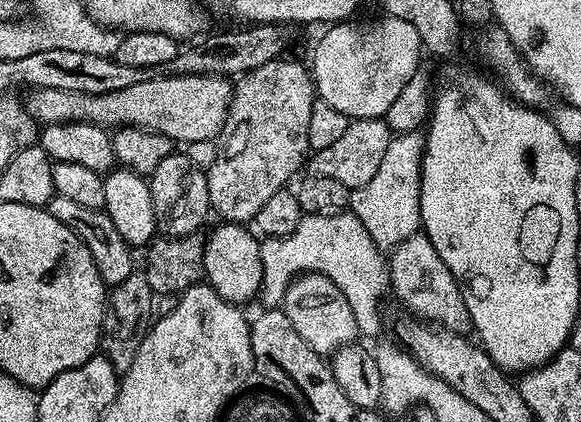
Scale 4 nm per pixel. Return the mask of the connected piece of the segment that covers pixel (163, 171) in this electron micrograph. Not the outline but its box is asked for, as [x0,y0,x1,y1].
[149,153,212,237]

